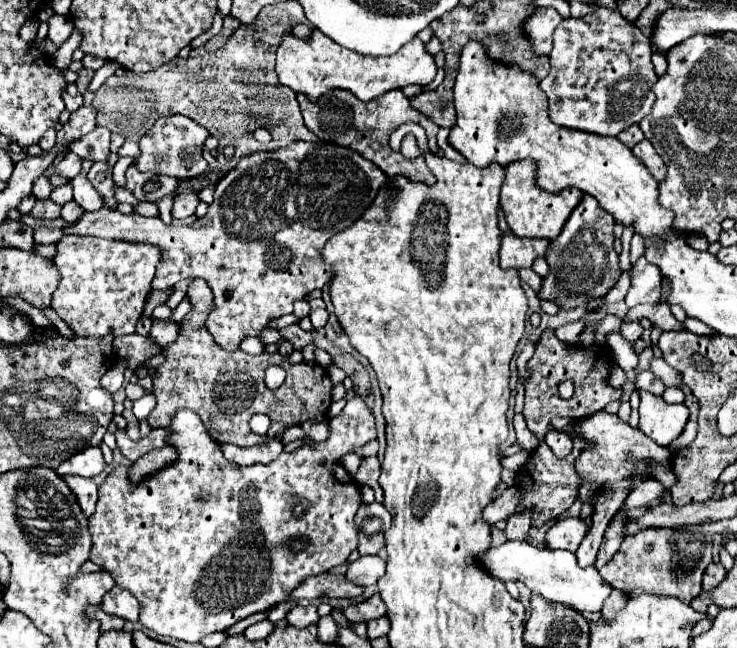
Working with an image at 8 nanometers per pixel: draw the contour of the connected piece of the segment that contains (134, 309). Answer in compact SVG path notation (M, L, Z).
M66 234L58 242L58 252L54 256L62 280L54 292L52 308L78 336L134 334L158 262L160 250L148 244Z

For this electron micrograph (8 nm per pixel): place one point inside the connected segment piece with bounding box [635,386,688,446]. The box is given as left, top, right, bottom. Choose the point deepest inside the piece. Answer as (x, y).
(663, 422)

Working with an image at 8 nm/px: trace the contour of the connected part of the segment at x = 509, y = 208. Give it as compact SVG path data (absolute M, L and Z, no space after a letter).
M525 159L516 161L505 168L504 184L500 192L500 204L506 212L506 222L510 230L516 236L526 238L556 238L562 232L562 226L566 224L566 218L570 218L572 210L582 200L582 192L578 190L562 190L560 194L544 192L536 186L536 162Z

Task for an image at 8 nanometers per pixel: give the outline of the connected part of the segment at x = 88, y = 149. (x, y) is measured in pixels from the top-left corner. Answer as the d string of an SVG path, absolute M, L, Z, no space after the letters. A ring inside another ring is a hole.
M96 128L90 134L86 134L86 138L80 138L78 142L72 144L72 152L78 154L80 158L90 158L92 162L106 162L108 154L110 154L110 130L106 128Z

